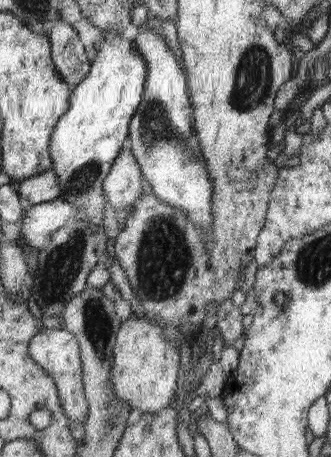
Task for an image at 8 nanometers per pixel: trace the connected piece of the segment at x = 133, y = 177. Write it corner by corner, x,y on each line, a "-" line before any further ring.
130,150
120,152
115,160
115,166
103,180
104,196
114,206
114,210
124,208
129,211
136,204
136,200
142,198
142,175
143,171

